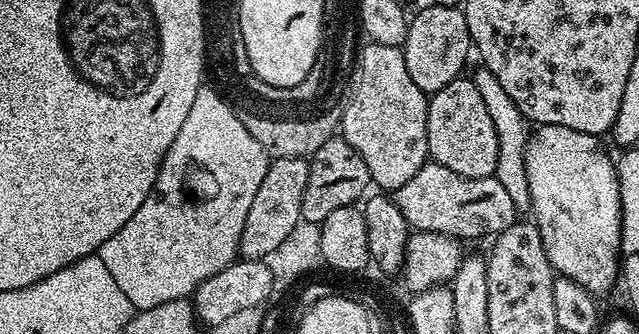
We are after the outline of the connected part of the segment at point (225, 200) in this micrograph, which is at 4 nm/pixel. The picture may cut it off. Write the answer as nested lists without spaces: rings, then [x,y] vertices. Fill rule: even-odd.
[[[202,87],[190,106],[190,115],[178,131],[178,139],[170,143],[164,161],[158,171],[158,179],[146,195],[146,203],[137,211],[130,224],[123,225],[106,243],[102,243],[98,256],[106,263],[106,271],[114,275],[114,283],[122,287],[126,299],[133,307],[139,306],[140,281],[192,281],[199,283],[210,279],[218,271],[237,260],[240,252],[242,229],[254,195],[266,175],[270,158],[264,149],[242,127],[238,115],[232,110],[227,100],[223,101],[214,90]]]

